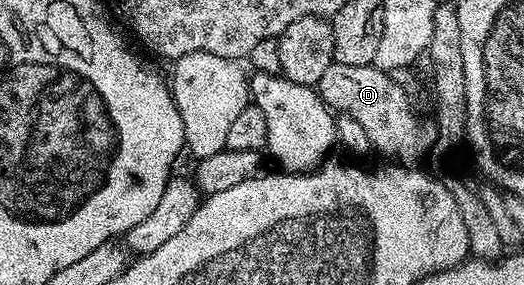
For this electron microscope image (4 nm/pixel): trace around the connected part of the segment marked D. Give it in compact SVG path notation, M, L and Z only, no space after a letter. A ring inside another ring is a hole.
M333 61L330 69L322 73L318 90L321 99L333 112L354 117L362 125L366 137L370 137L373 148L384 155L393 155L396 161L420 159L424 151L432 151L436 132L431 122L420 124L408 95L400 83L395 83L393 76L378 68L362 65L342 65Z

